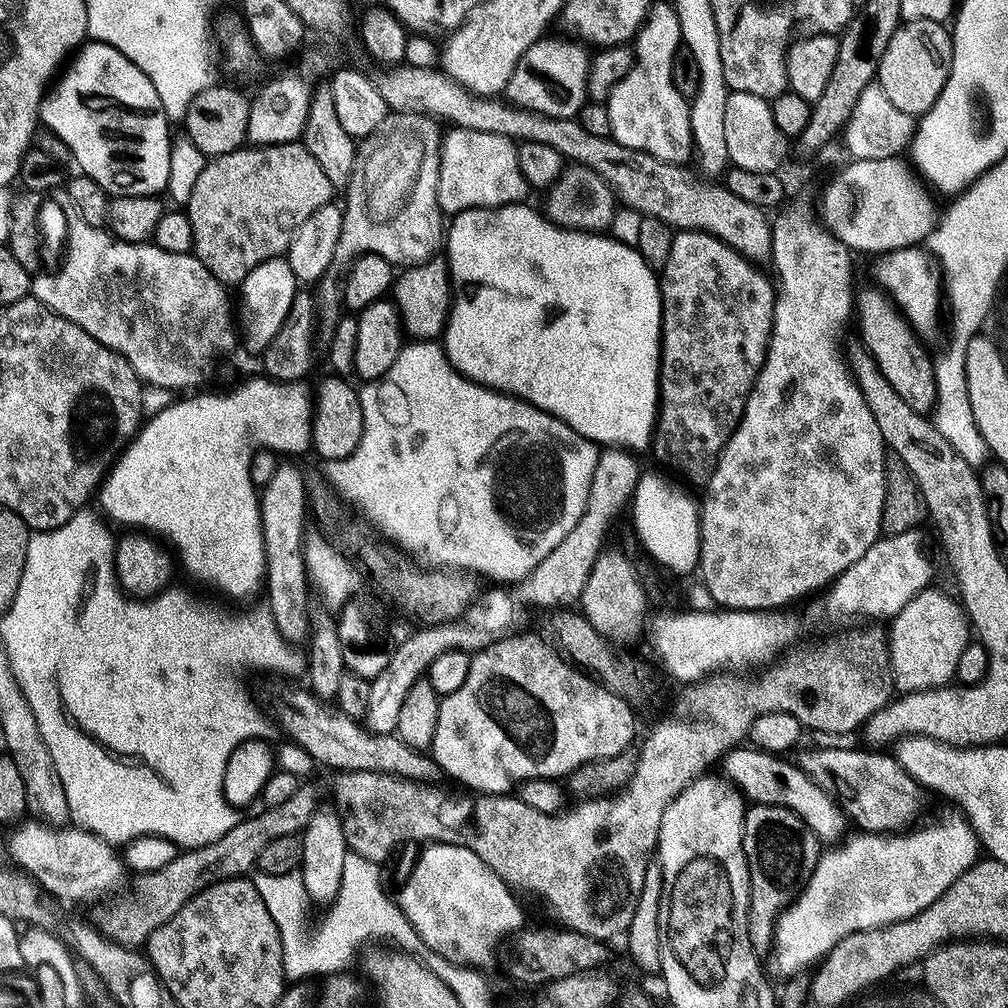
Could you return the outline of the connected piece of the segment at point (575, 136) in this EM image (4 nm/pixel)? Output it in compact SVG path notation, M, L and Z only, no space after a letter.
M404 62L399 66L392 66L382 71L386 72L375 73L374 83L379 99L393 112L417 112L423 116L431 116L437 122L449 120L447 123L457 128L482 130L486 134L505 136L513 142L542 142L546 146L554 146L554 150L558 150L558 154L562 154L565 161L589 168L594 174L602 178L618 197L619 203L621 205L624 203L626 207L640 212L641 217L653 216L658 218L669 224L673 230L709 232L753 262L767 261L772 255L772 224L770 220L764 217L767 216L765 209L743 201L725 186L716 182L709 182L697 175L695 171L692 171L693 173L687 172L687 167L667 164L665 160L659 160L645 152L622 146L611 136L589 134L581 126L579 119L559 120L558 118L550 118L546 114L530 112L525 108L519 108L516 104L509 104L504 98L476 96L469 88L464 87L435 67L415 68Z

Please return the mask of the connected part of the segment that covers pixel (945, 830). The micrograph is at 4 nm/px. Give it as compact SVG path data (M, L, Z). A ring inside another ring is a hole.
M952 810L945 820L936 820L933 824L924 824L921 828L913 827L911 830L905 831L903 834L877 834L865 831L863 833L864 840L860 840L857 844L852 842L837 843L835 846L821 855L820 861L816 864L816 869L812 877L808 879L808 884L804 887L803 895L805 897L812 896L812 912L806 905L800 901L800 898L793 899L792 903L780 913L776 927L774 929L774 953L776 952L776 968L784 975L784 978L797 977L811 966L819 965L820 961L827 956L830 950L834 950L834 946L838 942L842 942L842 938L846 938L855 932L865 932L871 928L884 928L887 924L897 924L903 920L908 920L911 916L917 916L922 910L926 910L926 906L930 906L935 902L936 897L941 896L951 884L955 882L964 872L968 872L976 865L976 861L982 852L982 845L976 838L976 832L972 825L964 819L959 811Z

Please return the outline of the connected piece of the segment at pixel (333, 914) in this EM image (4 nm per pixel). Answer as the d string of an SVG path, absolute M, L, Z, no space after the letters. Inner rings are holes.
M349 854L342 866L340 889L329 907L332 909L325 914L320 930L312 933L308 938L302 934L301 930L308 924L306 906L309 907L310 901L304 890L299 871L281 871L278 876L258 873L253 875L253 884L262 896L263 902L266 903L270 914L279 917L280 912L284 912L284 920L282 916L282 920L277 921L276 924L284 947L285 977L312 978L308 976L316 976L319 972L331 973L333 971L332 951L335 950L336 945L349 944L352 948L360 948L364 942L376 940L379 936L385 936L388 939L385 941L395 942L405 952L415 953L417 951L418 939L411 922L404 917L402 910L391 895L388 897L386 893L380 892L380 871L382 871L381 865L361 856ZM287 880L296 880L296 887L286 888Z

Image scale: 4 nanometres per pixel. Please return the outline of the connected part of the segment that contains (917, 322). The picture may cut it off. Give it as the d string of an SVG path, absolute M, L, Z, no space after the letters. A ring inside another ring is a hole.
M921 247L898 249L881 255L875 262L876 281L879 287L888 293L906 317L910 327L919 335L925 336L935 330L938 314L942 312L942 277L939 267L933 262L931 255Z

